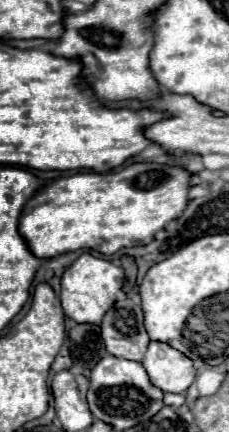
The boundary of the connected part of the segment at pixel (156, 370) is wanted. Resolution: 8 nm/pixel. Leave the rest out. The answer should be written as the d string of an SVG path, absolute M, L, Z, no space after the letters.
M151 341L143 357L149 381L163 393L185 393L195 379L195 367L189 357L167 343Z

